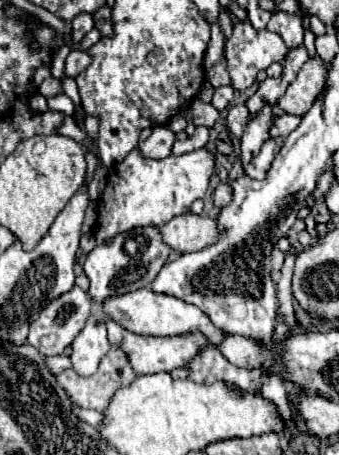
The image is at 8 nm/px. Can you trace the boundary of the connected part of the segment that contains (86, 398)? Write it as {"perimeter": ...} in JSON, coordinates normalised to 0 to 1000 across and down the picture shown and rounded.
{"perimeter":[[[333,763],[322,767],[322,776],[298,789],[292,798],[292,811],[268,824],[268,829],[239,829],[227,824],[215,811],[198,811],[186,820],[168,824],[174,833],[174,846],[198,859],[198,868],[209,868],[209,881],[245,899],[280,899],[280,903],[310,903],[322,895],[322,881],[333,877],[339,859],[351,851],[375,851],[398,837],[398,815],[381,798],[381,780],[357,767],[357,763]]]}

